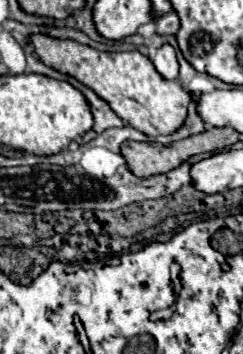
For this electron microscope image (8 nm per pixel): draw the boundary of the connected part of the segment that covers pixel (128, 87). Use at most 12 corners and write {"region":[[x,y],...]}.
{"region":[[30,34],[42,64],[148,136],[184,124],[190,94],[138,50]]}

